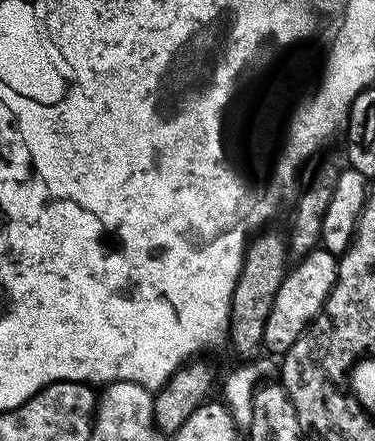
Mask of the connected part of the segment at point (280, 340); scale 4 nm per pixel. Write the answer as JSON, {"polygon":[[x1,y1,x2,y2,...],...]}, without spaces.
{"polygon":[[312,253,298,260,288,270,286,277,279,283,273,309,269,309,269,317,265,321,263,345,266,354,276,357,286,355,289,349,293,349,295,342,307,332,307,328,315,322,335,284,336,266,336,256,330,253]]}

